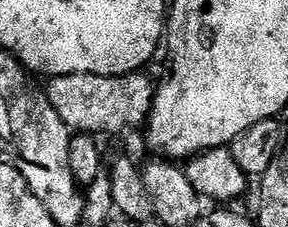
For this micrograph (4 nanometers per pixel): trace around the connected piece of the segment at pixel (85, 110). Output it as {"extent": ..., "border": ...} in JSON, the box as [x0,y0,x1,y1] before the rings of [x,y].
{"extent":[45,73,156,135],"border":[[[147,73],[134,75],[56,75],[46,84],[45,90],[53,109],[72,132],[84,135],[119,135],[130,127],[142,128],[151,115],[151,106],[155,101],[156,84],[151,84]]]}

